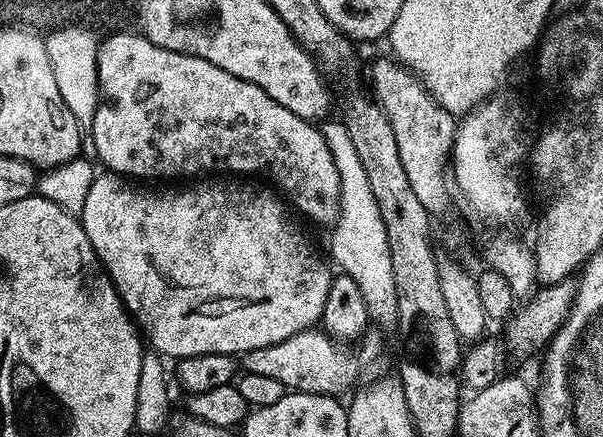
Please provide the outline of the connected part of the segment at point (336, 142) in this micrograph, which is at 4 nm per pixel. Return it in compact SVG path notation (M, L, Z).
M342 121L322 123L321 129L329 152L333 152L333 164L337 164L337 176L341 176L341 204L339 219L333 227L335 235L331 238L331 254L334 265L342 273L348 274L361 288L365 296L368 315L372 319L380 318L387 322L397 315L397 288L393 284L393 256L389 256L389 236L385 232L385 220L381 220L381 208L373 200L373 191L369 189L369 179L365 176L365 167L349 140L349 132Z

